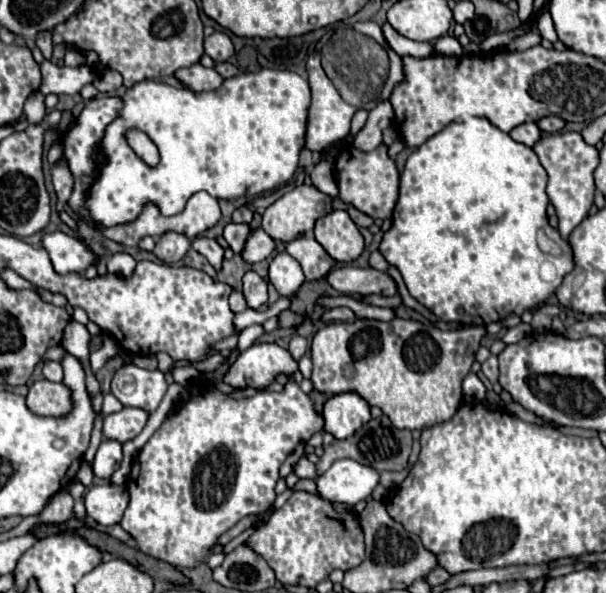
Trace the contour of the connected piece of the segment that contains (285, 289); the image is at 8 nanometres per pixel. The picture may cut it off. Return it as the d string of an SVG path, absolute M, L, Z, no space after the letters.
M278 252L270 262L268 282L280 296L294 296L304 282L304 272L288 252Z

